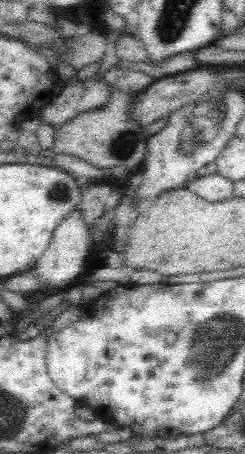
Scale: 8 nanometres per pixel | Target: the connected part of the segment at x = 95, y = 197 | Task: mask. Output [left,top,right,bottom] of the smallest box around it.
[78,182,113,231]

